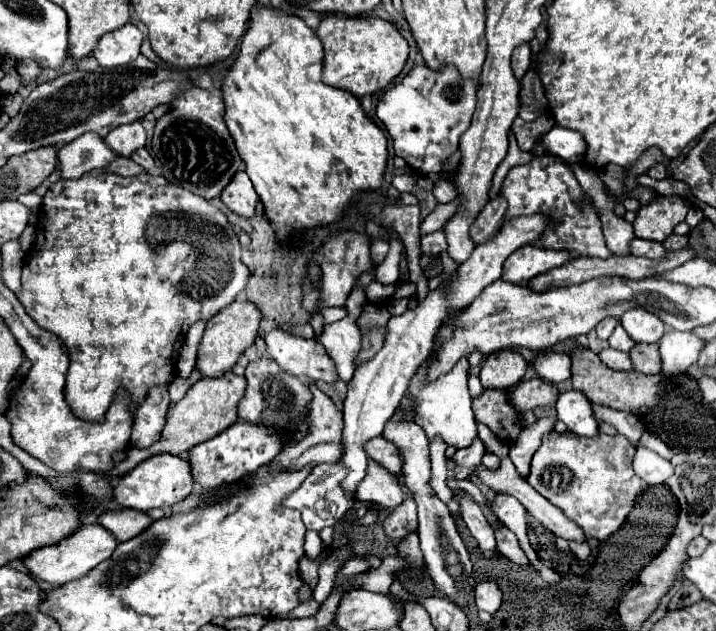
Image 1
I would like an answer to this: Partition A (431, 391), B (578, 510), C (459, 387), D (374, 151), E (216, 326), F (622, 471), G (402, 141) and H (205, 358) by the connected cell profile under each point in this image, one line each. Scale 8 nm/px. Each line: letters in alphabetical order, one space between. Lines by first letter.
A C
B F
D
E H
G

